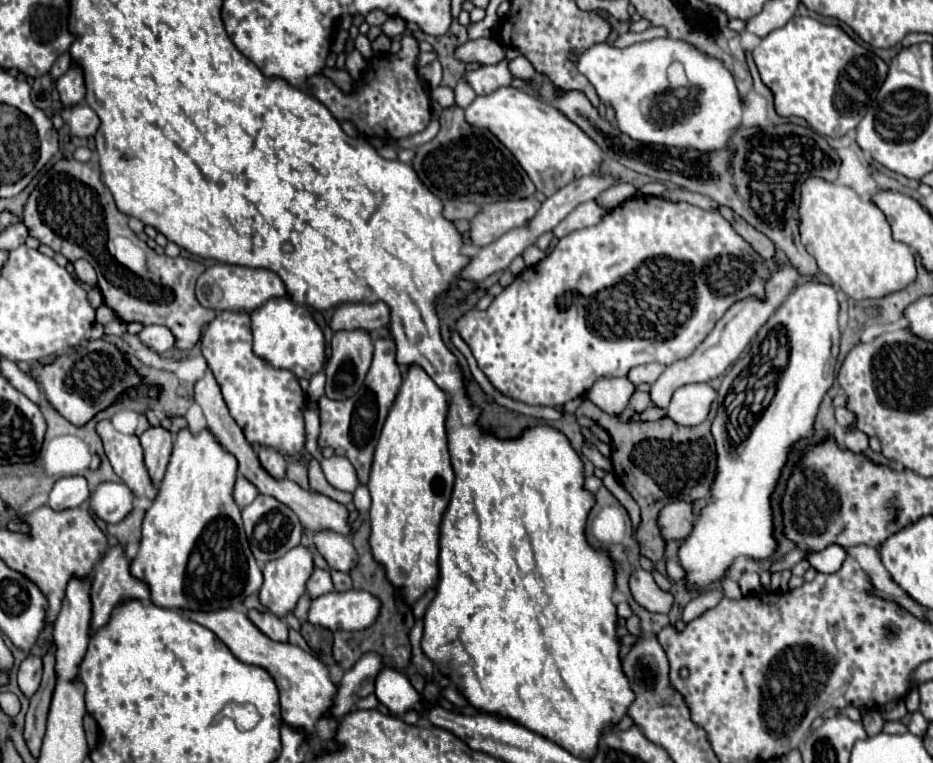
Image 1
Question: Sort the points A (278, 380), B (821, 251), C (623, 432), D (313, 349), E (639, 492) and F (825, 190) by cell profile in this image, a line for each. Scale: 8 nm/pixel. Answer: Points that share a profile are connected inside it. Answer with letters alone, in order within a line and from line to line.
A
B F
C E
D

